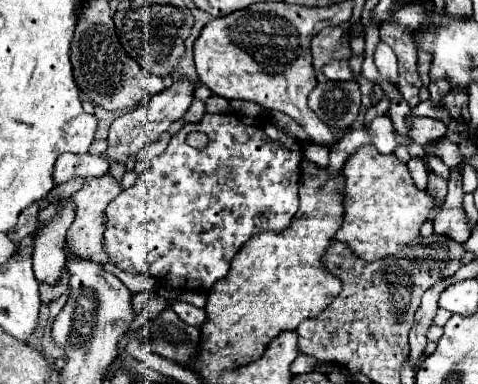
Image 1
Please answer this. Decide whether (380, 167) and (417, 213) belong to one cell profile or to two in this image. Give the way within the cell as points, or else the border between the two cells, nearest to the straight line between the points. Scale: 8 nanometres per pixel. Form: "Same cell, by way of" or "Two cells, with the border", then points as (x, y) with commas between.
Same cell, by way of (399, 212)

